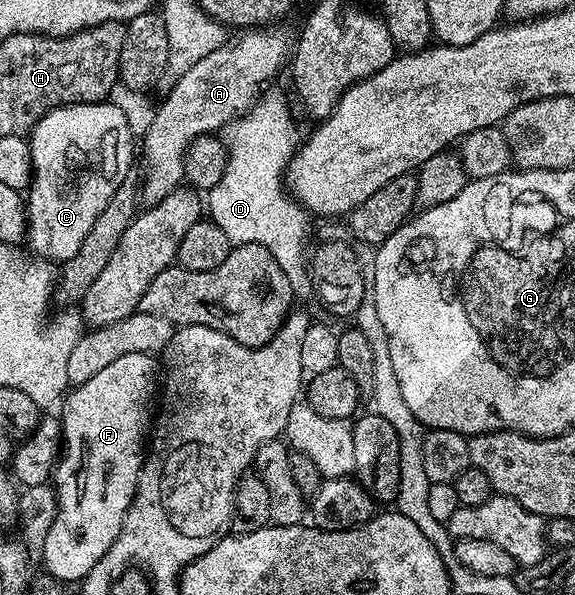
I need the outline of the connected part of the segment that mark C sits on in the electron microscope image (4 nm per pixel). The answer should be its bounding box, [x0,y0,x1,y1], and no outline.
[25,102,137,262]

